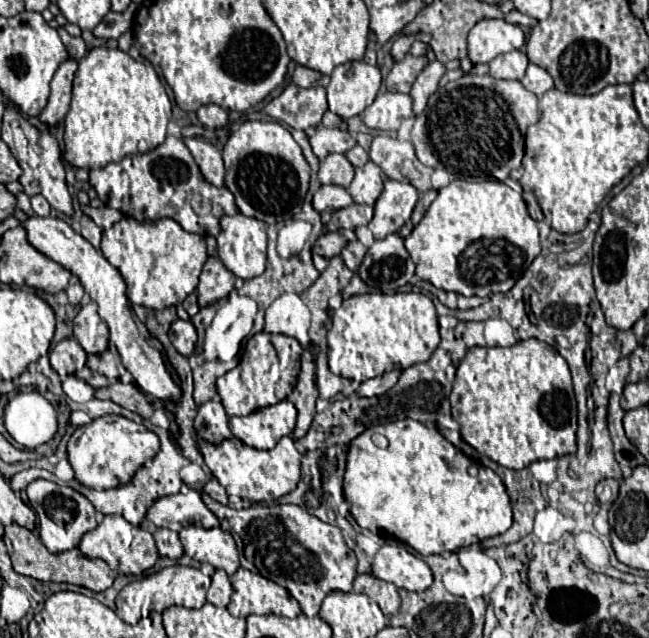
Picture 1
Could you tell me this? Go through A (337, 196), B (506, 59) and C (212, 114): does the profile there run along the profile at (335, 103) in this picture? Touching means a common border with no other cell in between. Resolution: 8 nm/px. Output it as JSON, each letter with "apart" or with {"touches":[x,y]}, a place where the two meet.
{"A":"apart","B":"apart","C":"apart"}

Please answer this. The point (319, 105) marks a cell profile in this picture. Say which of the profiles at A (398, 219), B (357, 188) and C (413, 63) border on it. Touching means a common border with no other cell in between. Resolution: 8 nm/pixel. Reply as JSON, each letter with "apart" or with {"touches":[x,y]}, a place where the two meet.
{"A":"apart","B":"apart","C":"apart"}

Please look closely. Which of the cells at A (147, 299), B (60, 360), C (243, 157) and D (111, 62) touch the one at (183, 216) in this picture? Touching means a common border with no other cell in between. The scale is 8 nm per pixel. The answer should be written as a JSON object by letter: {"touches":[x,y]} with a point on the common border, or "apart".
{"A":{"touches":[164,217]},"B":"apart","C":{"touches":[234,197]},"D":{"touches":[132,155]}}

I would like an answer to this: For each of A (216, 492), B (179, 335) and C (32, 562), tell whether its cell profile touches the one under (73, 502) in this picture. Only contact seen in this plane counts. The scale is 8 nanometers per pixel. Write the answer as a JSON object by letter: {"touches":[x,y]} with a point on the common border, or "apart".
{"A":"apart","B":"apart","C":{"touches":[49,550]}}

